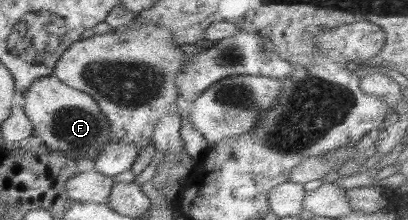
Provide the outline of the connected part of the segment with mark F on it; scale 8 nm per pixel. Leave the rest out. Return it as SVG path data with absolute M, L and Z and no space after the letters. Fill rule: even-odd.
M53 75L37 77L23 91L23 112L32 124L33 133L49 150L59 152L76 160L93 157L109 141L106 118L95 101L81 91L62 83Z

